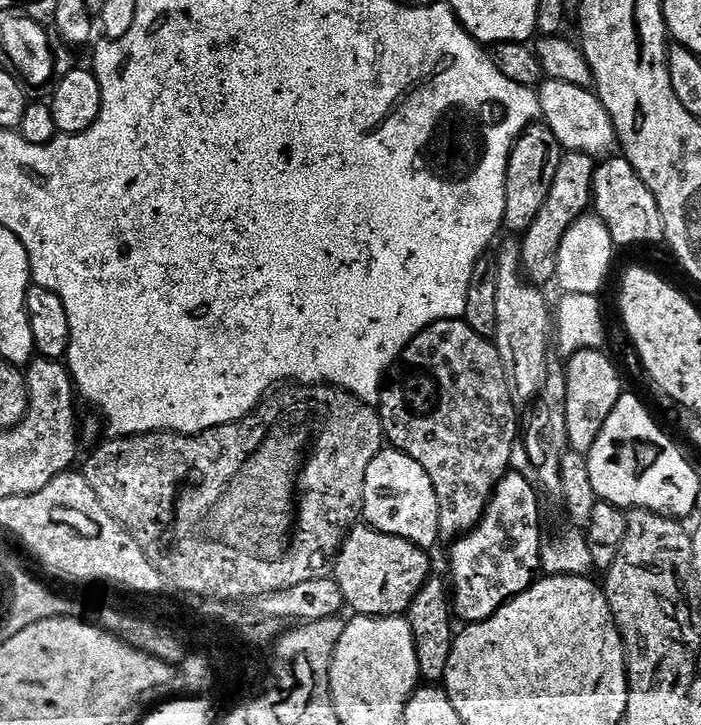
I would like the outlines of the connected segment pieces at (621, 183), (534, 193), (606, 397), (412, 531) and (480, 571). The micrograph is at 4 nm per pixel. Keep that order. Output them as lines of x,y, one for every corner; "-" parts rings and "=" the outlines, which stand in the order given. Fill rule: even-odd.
616,154
613,160
610,159
601,159
590,179
595,215
600,217
606,230
610,230
613,245
632,248
635,244
656,244
659,240
661,243
665,239
664,223
654,194
650,194
646,182
642,182
634,166
630,166
623,155
=
543,122
532,124
514,142
508,159
506,170
506,214
504,228
512,234
523,234
538,218
538,210
542,210
542,202
546,202
546,194
550,194
550,186
554,182
554,174
558,174
558,166
562,162
561,144
=
583,348
567,359
565,376
566,388
566,424
569,447
576,452
589,453
598,434
616,402
624,393
620,374
613,362
601,349
=
381,450
374,462
370,462
370,470
366,470
362,516
367,527
408,540
425,550
432,550
442,540
434,482
430,482
430,474
426,474
426,470
422,470
422,466
405,452
=
509,470
498,482
484,517
474,530
476,540
468,541
468,538
464,538
455,545
456,572
464,576
464,584
468,587
468,604
457,603
454,612
459,619
460,616
464,619
465,625
480,624
491,618
498,608
529,588
541,571
541,497
533,481
528,479
525,473
-
472,552
476,555
476,565
473,568

